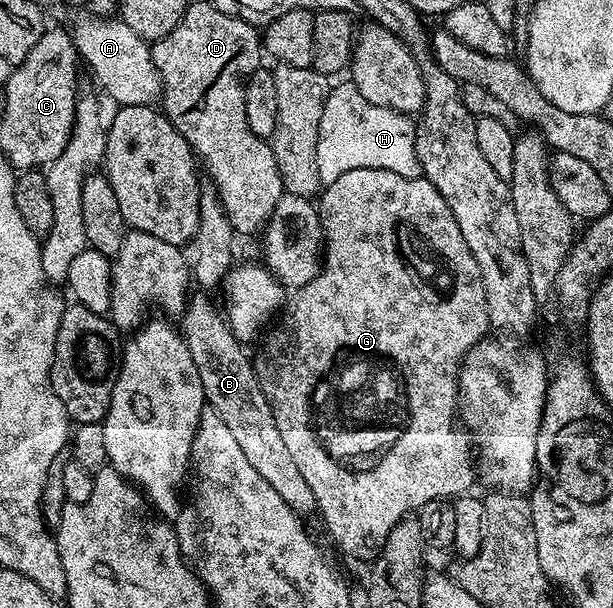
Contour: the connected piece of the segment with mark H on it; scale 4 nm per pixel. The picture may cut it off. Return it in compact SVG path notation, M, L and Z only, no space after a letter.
M351 81L329 90L319 124L318 173L321 184L328 184L350 170L374 167L394 171L403 177L419 177L416 154L416 126L413 118L390 108L366 101Z

